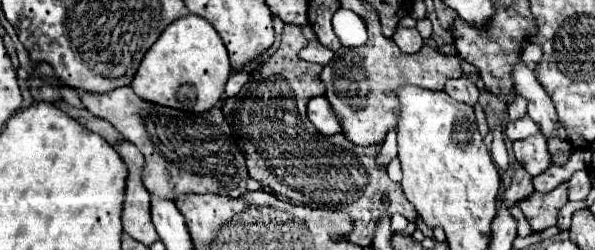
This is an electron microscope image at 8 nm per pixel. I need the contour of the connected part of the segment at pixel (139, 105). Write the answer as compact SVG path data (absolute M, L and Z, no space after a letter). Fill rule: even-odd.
M131 87L113 89L103 95L83 91L77 93L93 115L107 119L145 155L147 167L143 169L143 183L153 195L175 201L185 193L219 193L225 197L241 197L249 191L245 155L233 139L221 105L215 105L215 109L205 113L187 113L143 101Z

